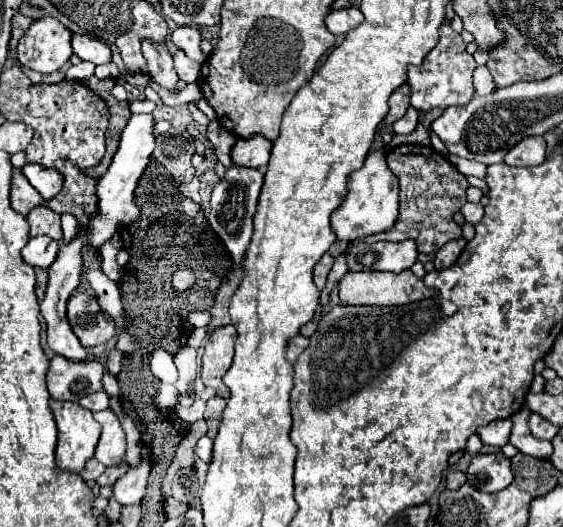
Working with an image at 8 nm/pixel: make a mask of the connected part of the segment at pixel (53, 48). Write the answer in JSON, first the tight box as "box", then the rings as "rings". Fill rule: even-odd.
{"box":[19,18,73,74],"rings":[[[57,18],[35,20],[19,40],[19,60],[23,66],[49,74],[59,70],[73,56],[73,32]]]}

